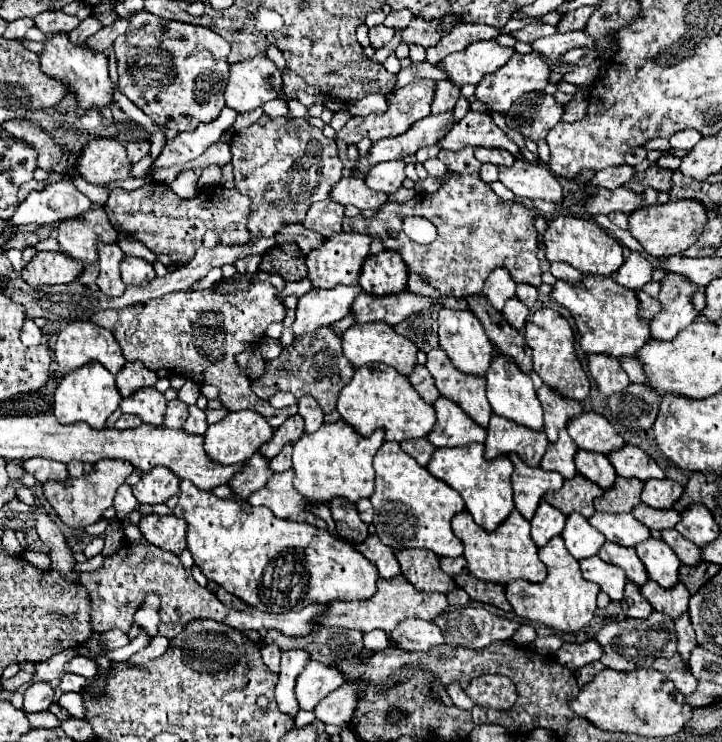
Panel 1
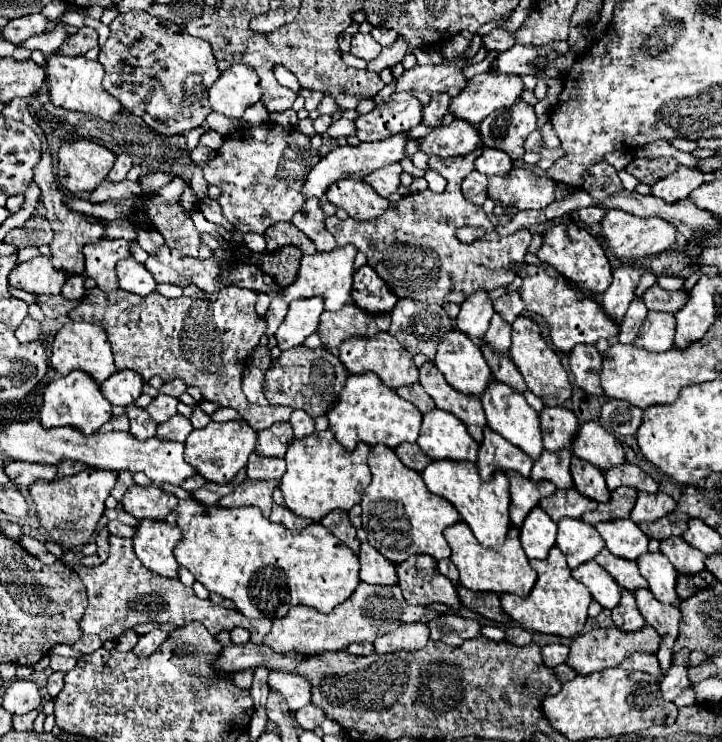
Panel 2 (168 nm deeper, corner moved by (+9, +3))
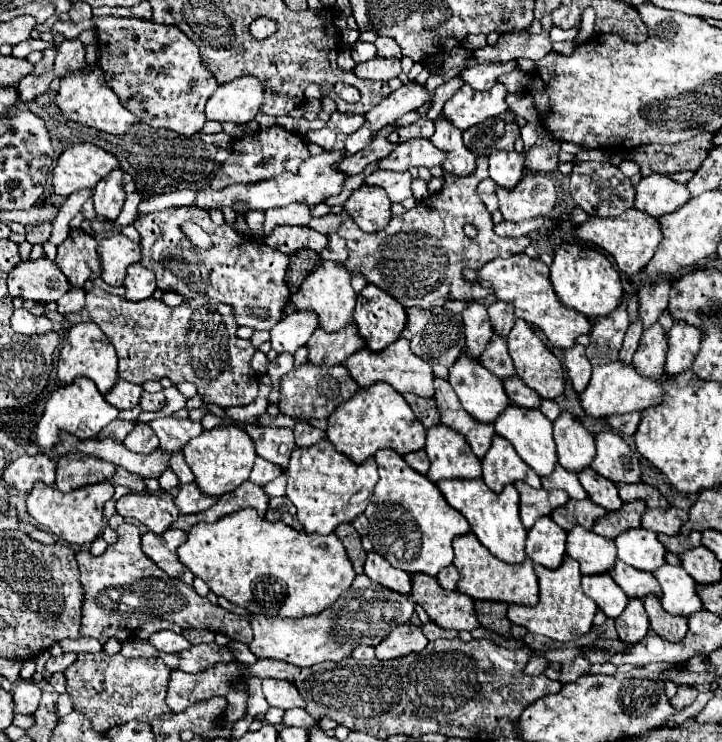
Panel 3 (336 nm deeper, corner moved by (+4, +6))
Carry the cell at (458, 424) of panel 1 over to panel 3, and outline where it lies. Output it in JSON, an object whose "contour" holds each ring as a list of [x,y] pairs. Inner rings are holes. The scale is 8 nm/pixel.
{"contour":[[[444,423],[428,429],[424,449],[432,463],[426,473],[432,483],[440,479],[474,479],[482,475],[482,463],[466,445],[466,437]]]}

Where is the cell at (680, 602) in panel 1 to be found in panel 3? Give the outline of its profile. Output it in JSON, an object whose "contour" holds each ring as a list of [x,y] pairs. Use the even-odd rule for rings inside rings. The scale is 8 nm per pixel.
{"contour":[[[646,595],[644,597],[644,607],[646,607],[648,619],[650,619],[650,627],[662,639],[680,641],[688,633],[688,619],[666,615],[666,611],[662,611],[660,599],[656,595]]]}

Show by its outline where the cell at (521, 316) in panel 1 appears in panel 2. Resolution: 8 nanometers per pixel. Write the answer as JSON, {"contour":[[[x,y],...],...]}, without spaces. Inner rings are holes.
{"contour":[[[495,314],[483,340],[485,340],[485,344],[489,344],[489,348],[493,352],[507,354],[507,350],[511,346],[511,326],[507,322],[503,322],[503,318],[499,314]]]}

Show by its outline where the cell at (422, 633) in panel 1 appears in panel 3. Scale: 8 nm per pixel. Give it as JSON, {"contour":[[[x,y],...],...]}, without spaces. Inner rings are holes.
{"contour":[[[398,625],[390,631],[390,635],[376,647],[376,659],[386,661],[394,657],[402,657],[408,653],[418,653],[428,645],[426,635],[422,633],[420,625]]]}

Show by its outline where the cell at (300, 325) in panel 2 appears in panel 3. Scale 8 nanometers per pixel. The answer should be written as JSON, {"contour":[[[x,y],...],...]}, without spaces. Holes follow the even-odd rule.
{"contour":[[[296,309],[288,317],[284,317],[272,331],[270,343],[276,353],[294,353],[298,347],[306,345],[314,329],[318,327],[318,315],[314,311]]]}

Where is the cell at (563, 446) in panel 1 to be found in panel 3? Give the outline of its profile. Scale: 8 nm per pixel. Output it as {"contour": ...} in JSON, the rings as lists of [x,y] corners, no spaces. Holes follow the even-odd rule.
{"contour":[[[556,463],[554,471],[542,479],[542,487],[544,489],[562,489],[566,491],[572,499],[584,499],[586,497],[586,491],[584,487],[580,485],[578,477],[574,471],[566,471],[560,463]]]}

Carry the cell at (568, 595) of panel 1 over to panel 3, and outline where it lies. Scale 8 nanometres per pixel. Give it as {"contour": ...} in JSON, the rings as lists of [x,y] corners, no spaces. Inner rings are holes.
{"contour":[[[566,555],[558,569],[534,565],[534,571],[536,571],[538,581],[540,581],[540,601],[538,601],[538,605],[524,607],[524,605],[512,603],[508,607],[508,619],[516,625],[526,627],[530,633],[546,635],[546,637],[562,641],[562,643],[586,635],[592,627],[592,619],[594,619],[594,613],[598,611],[598,607],[590,597],[584,595],[584,591],[580,587],[582,573],[578,569],[578,561],[574,561],[572,557]]]}

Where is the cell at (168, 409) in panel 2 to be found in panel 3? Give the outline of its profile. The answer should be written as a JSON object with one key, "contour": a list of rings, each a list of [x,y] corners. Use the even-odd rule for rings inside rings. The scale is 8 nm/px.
{"contour":[[[142,393],[142,399],[140,399],[140,407],[144,411],[160,411],[162,407],[166,405],[166,397],[164,393]]]}

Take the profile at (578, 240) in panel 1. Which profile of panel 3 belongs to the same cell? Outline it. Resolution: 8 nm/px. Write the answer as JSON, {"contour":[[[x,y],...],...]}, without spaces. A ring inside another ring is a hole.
{"contour":[[[560,243],[554,249],[554,261],[550,265],[550,273],[558,299],[590,319],[596,319],[598,315],[608,315],[620,303],[622,297],[620,275],[608,261],[608,257],[596,249],[580,247],[576,243]]]}

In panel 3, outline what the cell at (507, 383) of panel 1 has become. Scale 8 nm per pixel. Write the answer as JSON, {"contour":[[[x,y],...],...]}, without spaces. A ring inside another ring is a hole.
{"contour":[[[510,403],[510,407],[506,407],[498,419],[494,421],[496,433],[502,435],[504,439],[508,439],[516,453],[540,475],[546,477],[550,475],[550,471],[556,465],[556,447],[554,447],[554,439],[552,439],[552,423],[540,413],[540,409],[524,409],[518,407],[514,403]]]}

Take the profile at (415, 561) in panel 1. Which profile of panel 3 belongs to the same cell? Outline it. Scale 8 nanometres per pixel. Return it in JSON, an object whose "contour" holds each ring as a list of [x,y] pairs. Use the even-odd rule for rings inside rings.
{"contour":[[[414,573],[410,595],[426,609],[430,619],[444,629],[472,631],[480,625],[474,611],[474,599],[460,591],[442,589],[438,579],[432,575]]]}

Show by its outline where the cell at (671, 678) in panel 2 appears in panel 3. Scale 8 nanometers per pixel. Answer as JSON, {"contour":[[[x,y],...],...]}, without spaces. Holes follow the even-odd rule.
{"contour":[[[678,685],[678,691],[676,691],[676,695],[670,699],[670,703],[680,711],[682,707],[690,705],[690,703],[696,699],[696,695],[698,695],[696,687],[690,687],[690,685]]]}

